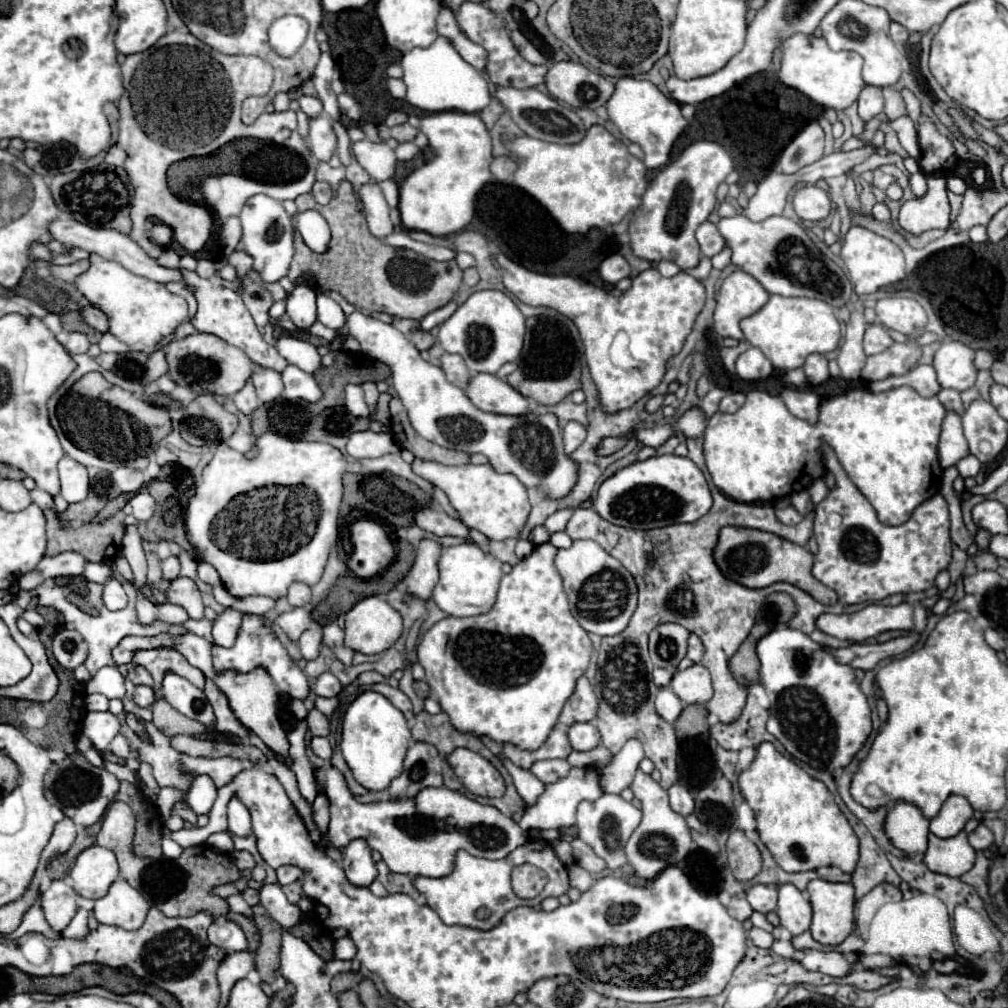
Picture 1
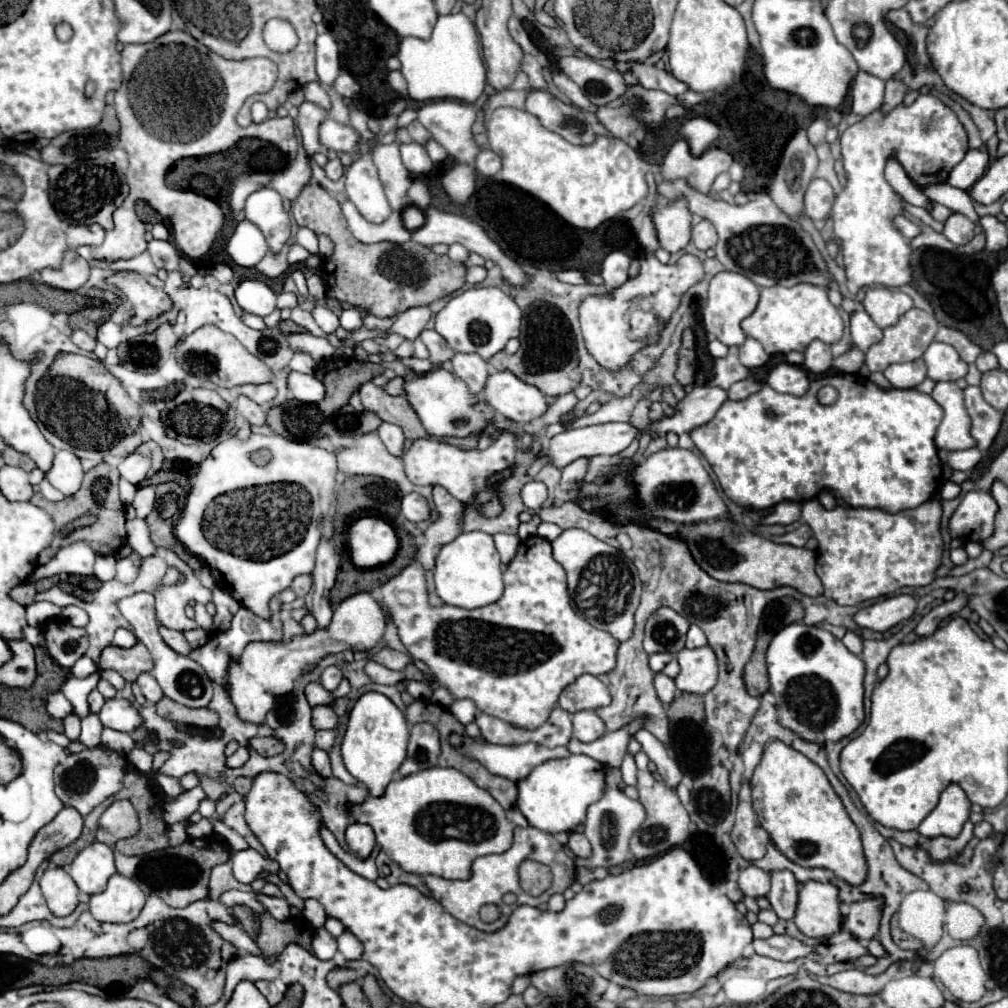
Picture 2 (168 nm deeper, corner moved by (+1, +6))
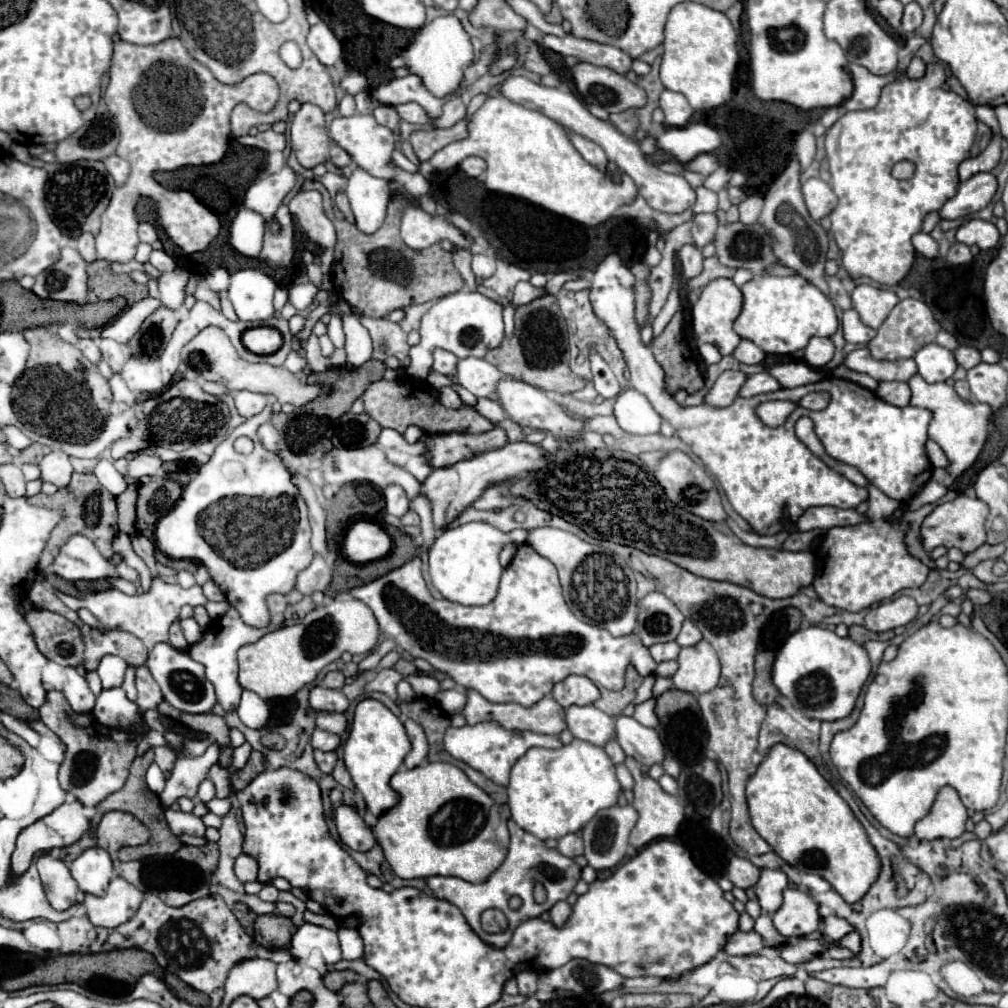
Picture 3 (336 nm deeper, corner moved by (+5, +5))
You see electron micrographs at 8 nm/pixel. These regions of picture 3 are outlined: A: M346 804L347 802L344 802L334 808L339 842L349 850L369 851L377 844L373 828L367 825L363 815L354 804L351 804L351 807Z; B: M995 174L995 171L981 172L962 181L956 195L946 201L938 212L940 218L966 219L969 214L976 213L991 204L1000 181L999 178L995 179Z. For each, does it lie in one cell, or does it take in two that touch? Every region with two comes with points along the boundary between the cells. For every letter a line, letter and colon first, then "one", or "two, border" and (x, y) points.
A: one
B: one

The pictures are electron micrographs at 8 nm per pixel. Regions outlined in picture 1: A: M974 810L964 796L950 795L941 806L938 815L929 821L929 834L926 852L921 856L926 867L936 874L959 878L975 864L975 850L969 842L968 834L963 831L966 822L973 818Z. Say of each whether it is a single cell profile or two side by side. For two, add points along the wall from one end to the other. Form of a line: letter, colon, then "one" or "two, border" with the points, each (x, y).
A: two, border (962, 831), (950, 837), (939, 837), (931, 832), (929, 833)

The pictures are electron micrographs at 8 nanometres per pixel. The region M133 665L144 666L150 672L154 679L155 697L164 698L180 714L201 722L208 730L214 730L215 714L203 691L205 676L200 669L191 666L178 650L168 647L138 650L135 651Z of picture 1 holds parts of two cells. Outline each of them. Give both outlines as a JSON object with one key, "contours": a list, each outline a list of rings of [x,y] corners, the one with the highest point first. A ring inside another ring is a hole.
{"contours":[[[[160,647],[151,650],[135,651],[133,665],[144,666],[154,679],[155,697],[161,697],[161,685],[164,673],[175,672],[192,682],[197,688],[203,689],[205,676],[200,669],[191,666],[185,656],[175,648]]],[[[167,671],[161,685],[161,698],[167,700],[180,714],[214,730],[215,714],[203,689],[197,688],[183,676]]]]}

